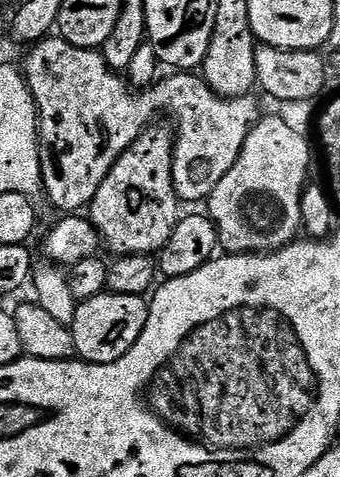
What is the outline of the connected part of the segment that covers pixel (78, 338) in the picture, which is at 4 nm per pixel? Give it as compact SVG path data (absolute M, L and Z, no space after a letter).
M108 291L80 302L75 311L73 330L73 348L76 356L92 365L115 363L135 347L143 327L147 327L149 301L135 295L119 295Z

